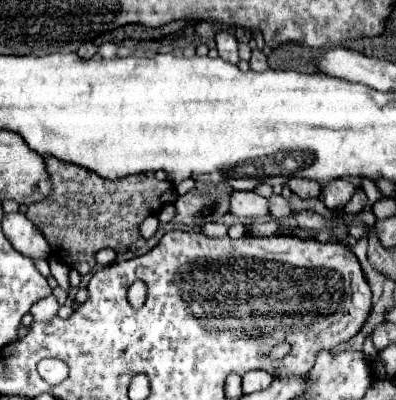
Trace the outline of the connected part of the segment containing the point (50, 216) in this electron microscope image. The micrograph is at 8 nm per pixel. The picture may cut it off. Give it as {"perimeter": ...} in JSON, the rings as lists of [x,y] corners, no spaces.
{"perimeter":[[[44,156],[44,164],[52,180],[52,194],[28,206],[26,218],[44,234],[52,256],[82,276],[94,270],[98,250],[112,248],[116,254],[126,252],[140,238],[140,224],[178,198],[172,182],[160,182],[146,174],[104,180],[92,170],[60,162],[52,156]]]}

